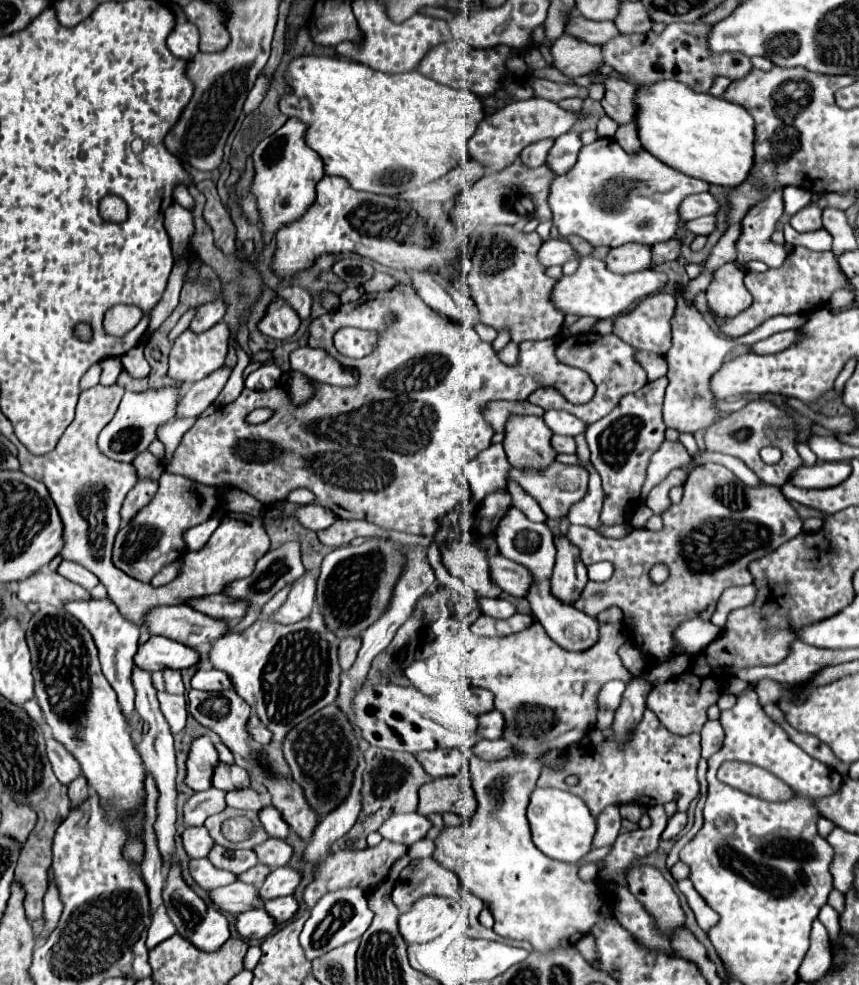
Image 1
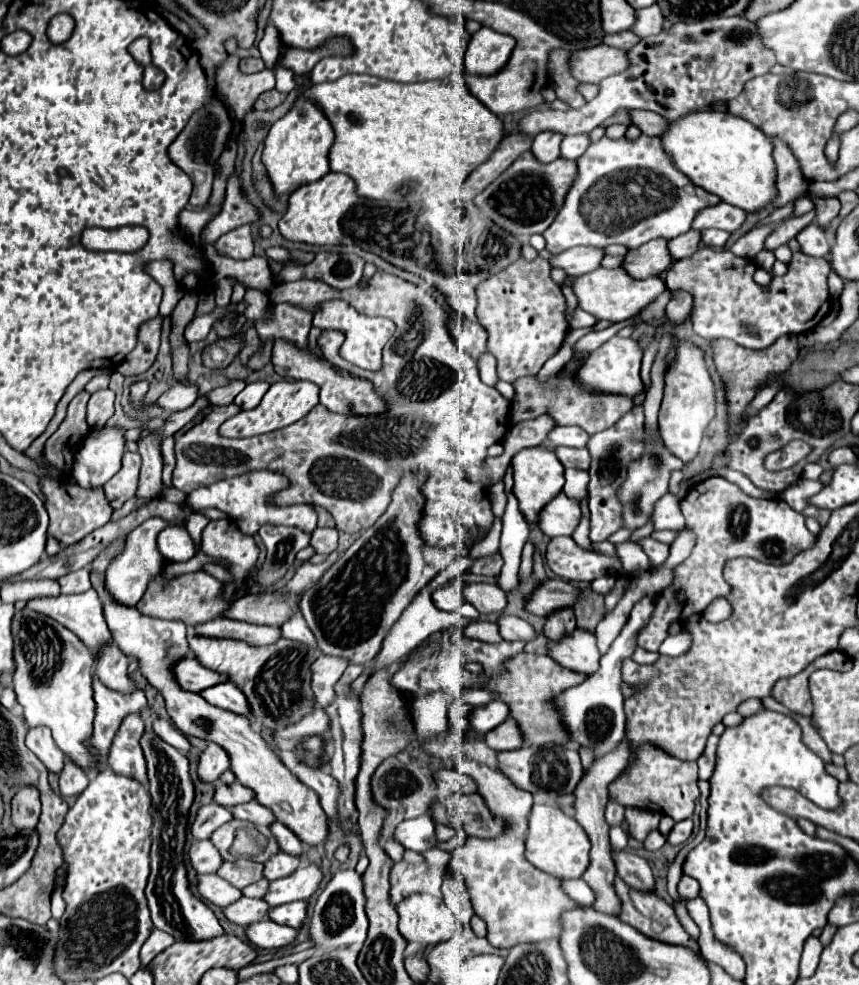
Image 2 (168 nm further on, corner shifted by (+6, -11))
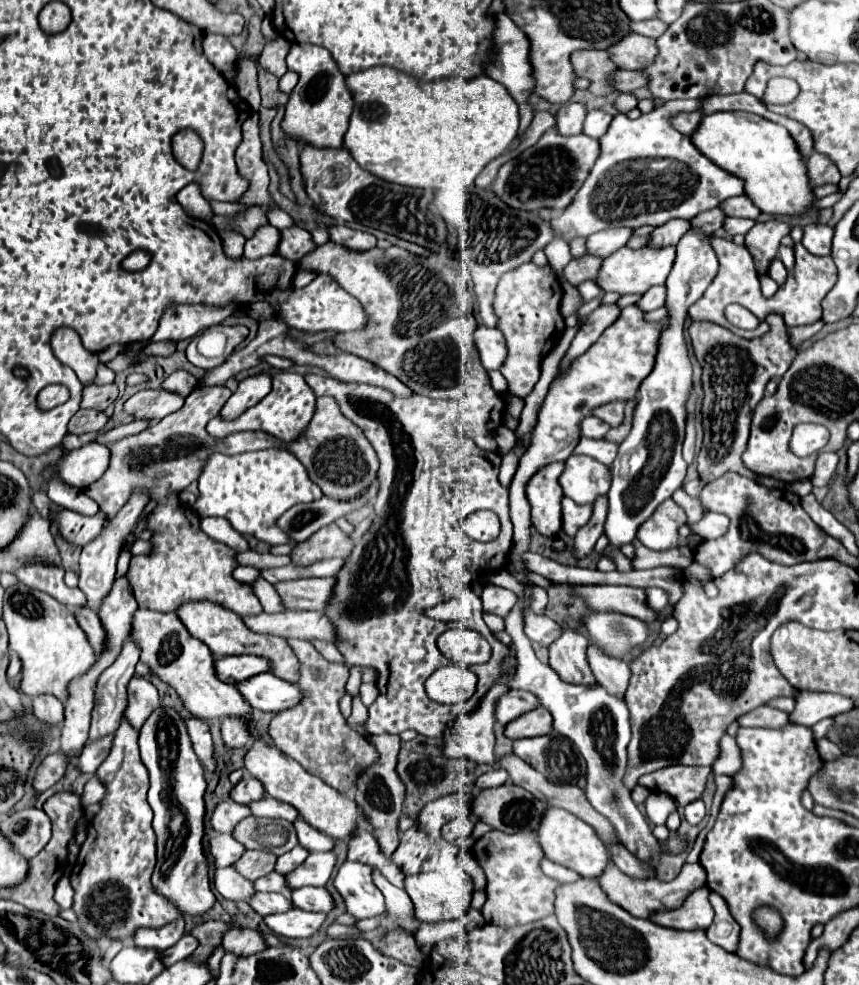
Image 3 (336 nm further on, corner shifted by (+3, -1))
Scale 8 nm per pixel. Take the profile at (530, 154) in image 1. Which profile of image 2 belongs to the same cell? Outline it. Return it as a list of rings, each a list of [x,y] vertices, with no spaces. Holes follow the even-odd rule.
[[[540,132],[536,138],[534,138],[534,144],[532,144],[532,152],[536,154],[536,158],[544,164],[552,162],[558,158],[558,152],[560,152],[560,142],[562,142],[562,134],[560,132]]]

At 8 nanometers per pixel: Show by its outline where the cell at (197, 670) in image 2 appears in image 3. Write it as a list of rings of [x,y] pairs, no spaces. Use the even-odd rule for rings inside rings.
[[[257,656],[215,658],[215,676],[227,684],[237,684],[253,674],[267,672],[267,670],[269,670],[269,662],[265,662],[265,658],[257,658]]]

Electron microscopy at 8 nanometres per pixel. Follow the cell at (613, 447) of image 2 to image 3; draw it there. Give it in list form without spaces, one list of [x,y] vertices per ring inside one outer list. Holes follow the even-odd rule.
[[[599,496],[599,498],[595,500],[595,504],[593,504],[593,516],[591,516],[591,520],[575,534],[573,554],[575,554],[577,558],[585,556],[587,552],[593,550],[597,538],[603,534],[603,524],[605,524],[605,518],[607,518],[607,510],[609,510],[607,498]]]

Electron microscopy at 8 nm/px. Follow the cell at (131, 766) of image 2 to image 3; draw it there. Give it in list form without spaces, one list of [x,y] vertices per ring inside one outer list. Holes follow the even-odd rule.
[[[131,678],[131,682],[127,684],[127,708],[123,712],[125,720],[139,732],[145,720],[157,710],[157,706],[157,688],[145,678]]]

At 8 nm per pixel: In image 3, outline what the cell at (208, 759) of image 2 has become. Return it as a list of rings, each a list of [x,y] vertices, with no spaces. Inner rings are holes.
[[[223,718],[221,722],[221,738],[227,748],[243,748],[249,742],[247,724],[233,718]]]

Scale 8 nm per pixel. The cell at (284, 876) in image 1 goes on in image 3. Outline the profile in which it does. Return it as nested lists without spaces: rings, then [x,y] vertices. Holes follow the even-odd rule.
[[[313,852],[301,866],[297,866],[293,872],[285,876],[287,886],[291,890],[301,886],[325,886],[333,872],[333,866],[335,866],[333,852]]]

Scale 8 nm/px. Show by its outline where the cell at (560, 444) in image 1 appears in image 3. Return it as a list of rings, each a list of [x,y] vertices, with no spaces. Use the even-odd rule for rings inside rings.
[[[581,438],[579,444],[575,446],[575,454],[587,454],[597,458],[603,464],[611,464],[617,456],[617,448],[619,444],[615,442],[607,442],[607,440],[591,440],[591,438]]]

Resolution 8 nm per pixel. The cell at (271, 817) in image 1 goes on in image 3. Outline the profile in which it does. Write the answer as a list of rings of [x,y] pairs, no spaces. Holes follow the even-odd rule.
[[[297,818],[293,822],[295,830],[297,830],[297,840],[299,844],[309,850],[309,852],[327,852],[333,848],[333,838],[321,834],[319,830],[315,830],[313,826],[309,826],[305,820]]]

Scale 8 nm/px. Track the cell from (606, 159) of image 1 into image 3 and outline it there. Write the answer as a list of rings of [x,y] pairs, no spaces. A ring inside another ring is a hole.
[[[703,100],[665,102],[637,120],[617,114],[607,134],[599,140],[601,152],[587,180],[573,202],[551,220],[555,234],[571,242],[573,238],[587,238],[593,232],[615,226],[639,228],[661,226],[673,218],[691,220],[699,212],[715,208],[725,198],[743,194],[743,182],[737,176],[713,166],[691,144],[689,136],[679,134],[669,124],[673,114],[701,110],[701,104]]]

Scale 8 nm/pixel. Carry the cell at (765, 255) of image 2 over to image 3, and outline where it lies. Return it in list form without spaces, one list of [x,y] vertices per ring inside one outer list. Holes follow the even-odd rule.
[[[775,258],[775,260],[771,262],[771,266],[769,266],[769,276],[771,276],[773,280],[777,280],[779,284],[783,284],[783,282],[785,282],[787,270],[785,270],[785,266],[783,266],[783,262],[781,262],[779,258]]]

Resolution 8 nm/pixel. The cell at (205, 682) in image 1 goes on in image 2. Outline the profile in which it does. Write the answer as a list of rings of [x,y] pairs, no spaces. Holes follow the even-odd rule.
[[[224,682],[224,684],[218,684],[216,688],[206,688],[200,692],[210,704],[216,704],[224,710],[232,710],[236,714],[242,714],[246,718],[252,716],[250,712],[250,704],[244,696],[244,692],[234,684],[234,682]]]

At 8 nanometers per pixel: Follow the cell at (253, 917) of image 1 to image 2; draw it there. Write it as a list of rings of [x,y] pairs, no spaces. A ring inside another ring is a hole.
[[[262,920],[262,922],[250,924],[246,928],[246,934],[252,946],[264,948],[264,950],[276,950],[294,942],[294,938],[298,936],[298,930],[276,924],[274,920]]]

